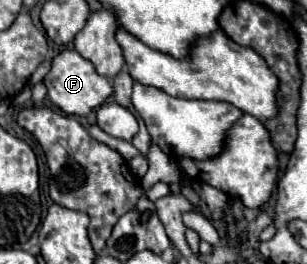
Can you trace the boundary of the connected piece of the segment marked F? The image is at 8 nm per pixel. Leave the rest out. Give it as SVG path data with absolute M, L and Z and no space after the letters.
M65 49L59 55L55 55L51 71L45 77L45 85L49 89L47 97L51 99L51 103L63 109L67 115L87 115L91 109L103 105L113 95L111 79L99 75L93 63L81 57L75 49Z

